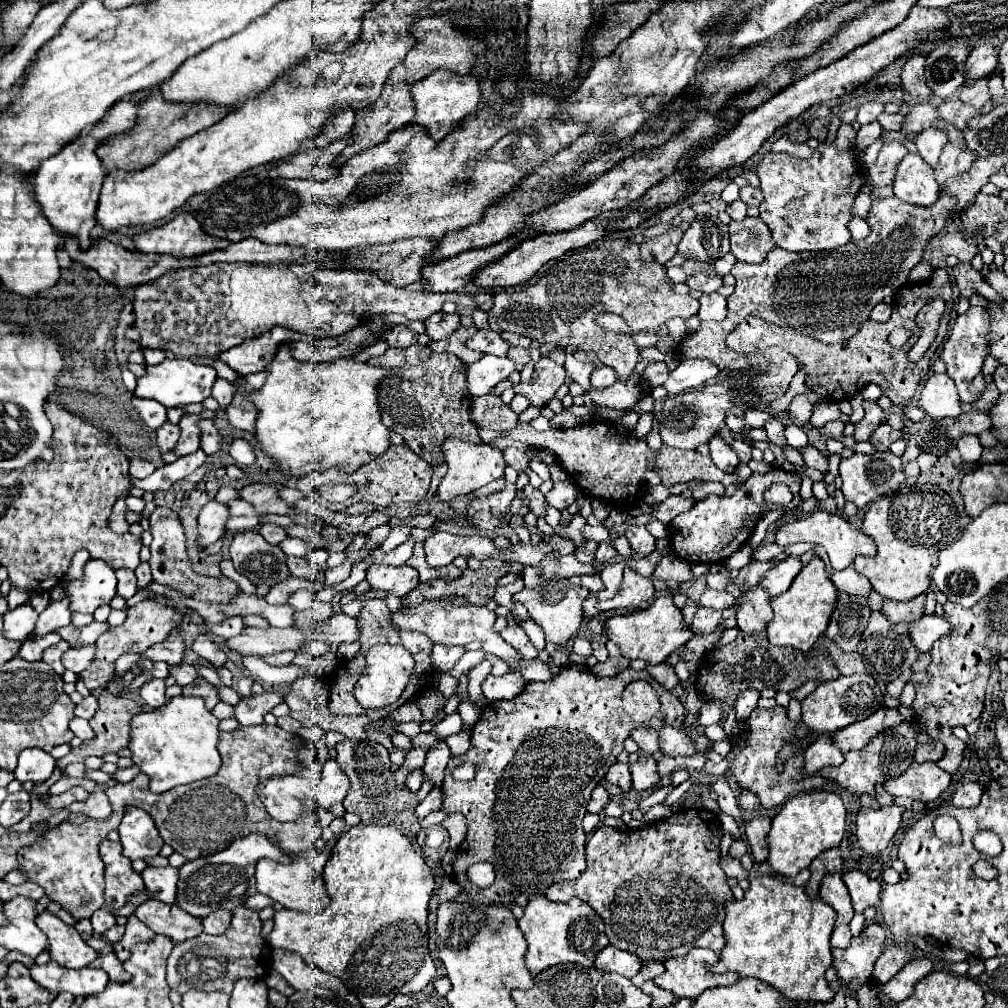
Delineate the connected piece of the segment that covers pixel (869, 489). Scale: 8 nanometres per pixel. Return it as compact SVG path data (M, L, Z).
M877 451L873 455L853 453L849 459L841 459L839 475L841 475L841 481L843 481L841 491L843 491L845 499L855 503L859 509L863 509L867 503L875 501L877 497L883 497L883 495L895 491L899 487L899 483L905 481L901 457L893 455L891 451L885 451L885 453Z

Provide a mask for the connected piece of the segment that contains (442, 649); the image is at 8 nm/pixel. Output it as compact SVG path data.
M433 645L433 651L429 655L431 659L431 667L439 673L445 673L449 671L457 661L459 657L465 653L463 647L445 647L445 645Z

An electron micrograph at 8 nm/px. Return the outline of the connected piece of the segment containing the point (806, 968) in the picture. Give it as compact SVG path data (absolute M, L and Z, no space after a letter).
M761 875L751 879L749 889L745 891L745 897L741 901L729 901L725 903L725 949L721 951L721 961L713 965L715 973L729 973L735 971L741 977L757 977L771 987L779 989L781 995L787 999L803 999L803 1001L831 1001L833 991L825 979L825 971L833 963L831 955L831 931L835 923L835 911L821 903L819 897L807 895L805 887L797 887L787 883L781 875Z

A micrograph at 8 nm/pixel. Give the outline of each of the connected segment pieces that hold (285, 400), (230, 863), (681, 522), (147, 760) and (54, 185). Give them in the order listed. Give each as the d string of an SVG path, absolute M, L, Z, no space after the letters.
M289 345L277 349L267 371L265 385L253 395L259 409L255 433L261 449L277 459L279 469L287 475L315 473L317 491L329 503L351 505L351 501L357 501L357 487L349 483L351 473L347 471L355 473L361 463L385 453L391 445L391 433L381 423L377 397L379 379L385 379L391 371L355 361L355 357L341 357L331 363L297 361Z
M251 833L243 839L233 841L227 849L223 849L215 855L183 863L183 867L179 869L175 905L181 907L185 913L197 915L201 919L219 909L233 911L235 907L243 905L247 901L247 897L257 893L253 873L255 873L255 865L259 859L285 859L285 863L289 863L293 857L285 855L279 847L275 847L271 841L267 841L265 835Z
M773 467L769 473L761 475L761 473L753 473L745 483L741 483L737 487L737 491L727 497L715 497L709 495L701 501L697 501L689 511L677 515L669 525L669 539L673 545L673 553L677 557L683 557L689 563L701 561L701 563L721 563L727 557L731 557L741 545L747 543L747 539L751 537L755 525L759 523L759 519L763 517L765 511L773 509L773 505L767 505L763 501L763 491L771 485L771 483L785 483L791 493L793 493L793 501L787 505L787 511L793 511L799 503L801 503L801 495L799 495L799 487L801 487L801 475L799 473L787 473L783 469Z
M183 695L173 697L163 707L139 713L131 719L131 759L143 773L149 775L149 789L153 793L165 793L177 785L207 779L219 771L219 733L219 719L205 707L203 699Z
M135 91L133 95L129 95L127 101L119 99L113 107L109 107L105 117L101 117L89 129L81 131L71 143L63 145L59 153L43 159L39 171L35 173L33 179L35 197L41 205L43 215L49 219L49 223L53 223L57 233L75 235L81 243L81 249L89 247L89 233L95 227L95 209L99 201L99 191L107 175L95 151L101 143L105 143L105 139L111 139L117 133L133 129L133 123L137 121L137 103L141 103L141 99L145 99L147 93L149 91Z

